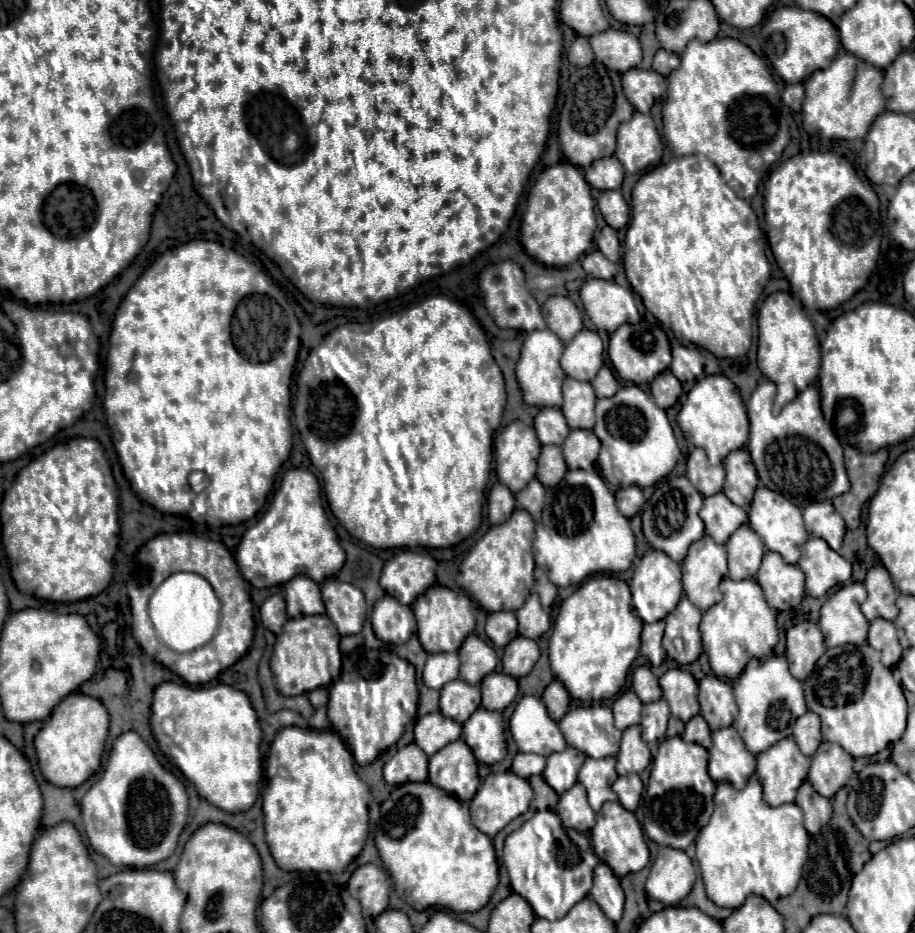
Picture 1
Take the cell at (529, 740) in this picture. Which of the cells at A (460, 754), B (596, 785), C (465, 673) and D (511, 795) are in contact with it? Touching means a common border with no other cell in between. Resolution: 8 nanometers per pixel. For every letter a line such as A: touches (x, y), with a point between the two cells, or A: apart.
A: apart
B: apart
C: apart
D: apart

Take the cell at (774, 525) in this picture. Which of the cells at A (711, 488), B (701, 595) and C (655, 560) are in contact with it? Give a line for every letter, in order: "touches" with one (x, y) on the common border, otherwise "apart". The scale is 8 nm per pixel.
A: apart
B: apart
C: apart

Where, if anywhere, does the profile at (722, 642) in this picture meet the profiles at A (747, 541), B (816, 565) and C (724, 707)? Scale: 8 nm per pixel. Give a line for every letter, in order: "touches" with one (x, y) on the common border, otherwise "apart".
A: touches (740, 579)
B: apart
C: touches (722, 678)

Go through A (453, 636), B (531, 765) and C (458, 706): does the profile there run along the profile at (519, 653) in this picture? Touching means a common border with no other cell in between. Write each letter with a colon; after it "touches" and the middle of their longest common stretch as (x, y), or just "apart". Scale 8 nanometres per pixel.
A: apart
B: apart
C: apart

